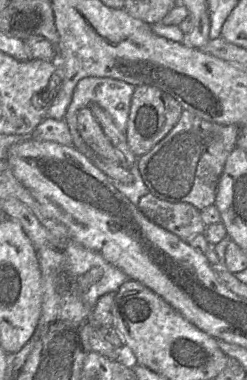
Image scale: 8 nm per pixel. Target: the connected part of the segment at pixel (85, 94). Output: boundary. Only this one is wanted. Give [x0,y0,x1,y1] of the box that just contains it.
[64,77,136,152]

